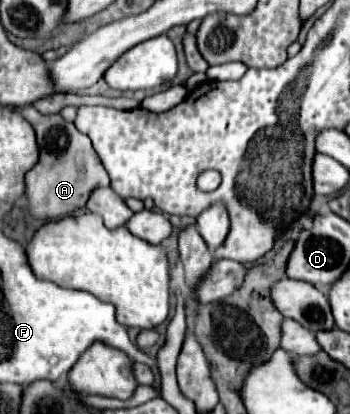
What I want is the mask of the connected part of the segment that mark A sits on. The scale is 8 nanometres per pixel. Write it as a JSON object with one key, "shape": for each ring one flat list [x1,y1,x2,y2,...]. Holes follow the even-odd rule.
{"shape":[[31,105,21,109,17,107,17,111,33,125,41,151,39,163,25,175,29,211,35,217,61,219,65,215,73,215,77,209,85,207,91,191,97,187,109,187,109,175,95,153,91,139,77,131,73,123,65,121,61,115,41,115],[43,207,49,211,43,213]]}

